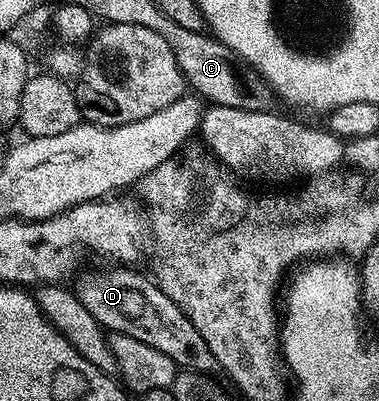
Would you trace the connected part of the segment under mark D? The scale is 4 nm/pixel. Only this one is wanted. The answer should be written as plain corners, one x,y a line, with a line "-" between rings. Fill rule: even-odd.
117,266
109,271
113,272
89,272
81,281
76,281
77,286
75,284
79,302
106,333
118,332
127,334
127,338
139,338
139,342
147,342
147,346
155,346
155,350
167,354
178,369
206,374
218,371
215,354
211,354
207,342
203,342
203,334
191,326
191,318
163,294
156,282
131,266

